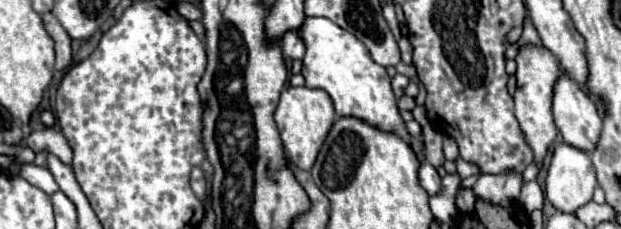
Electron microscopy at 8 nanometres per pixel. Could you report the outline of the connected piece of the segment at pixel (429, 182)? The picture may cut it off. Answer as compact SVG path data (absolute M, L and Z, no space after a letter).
M306 18L304 24L300 26L298 34L304 40L306 50L308 50L304 54L304 66L302 66L306 86L320 88L320 90L328 92L334 100L338 116L360 118L374 128L398 134L402 140L406 140L412 146L414 154L418 156L418 162L420 162L418 178L420 178L422 188L428 194L438 194L440 192L440 176L438 176L436 168L430 166L430 162L424 158L424 150L422 150L420 140L408 134L406 124L398 112L396 96L392 92L390 76L386 74L386 68L378 66L370 58L370 52L366 50L366 46L358 38L354 38L354 34L342 30L340 26L336 26L328 18Z

